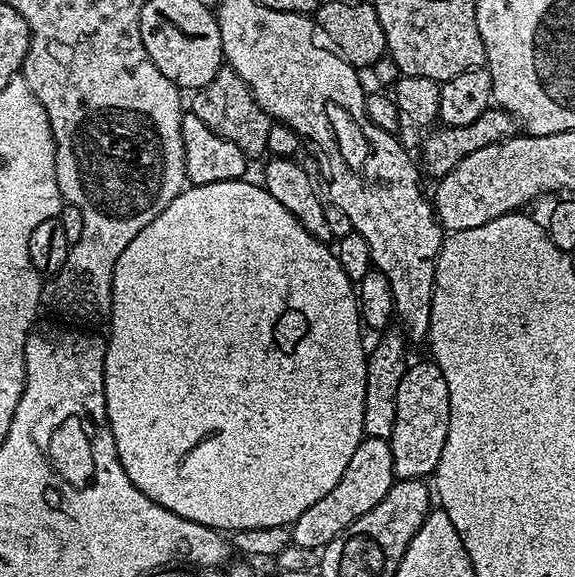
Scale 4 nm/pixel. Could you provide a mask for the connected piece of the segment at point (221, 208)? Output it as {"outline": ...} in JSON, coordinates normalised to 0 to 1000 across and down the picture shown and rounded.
{"outline":[[[428,310],[403,312],[402,315],[367,315],[360,322],[329,322],[320,334],[308,341],[306,348],[294,357],[294,366],[280,373],[280,380],[270,383],[264,392],[252,397],[250,404],[238,411],[237,418],[224,425],[224,435],[216,437],[207,454],[200,454],[197,470],[197,541],[186,556],[190,582],[183,600],[183,716],[190,726],[190,744],[200,759],[200,780],[221,828],[228,828],[231,841],[263,870],[297,884],[297,891],[311,891],[311,898],[325,898],[332,905],[346,905],[362,915],[390,919],[403,925],[412,920],[443,919],[447,913],[497,913],[506,912],[536,884],[548,877],[590,828],[597,828],[600,801],[610,794],[617,773],[635,756],[631,745],[631,690],[638,669],[638,596],[628,591],[628,562],[631,563],[631,542],[621,530],[621,510],[616,487],[610,487],[597,475],[597,461],[590,461],[586,438],[563,416],[551,416],[492,357],[492,350],[478,350],[471,336],[457,322],[433,326]]]}

